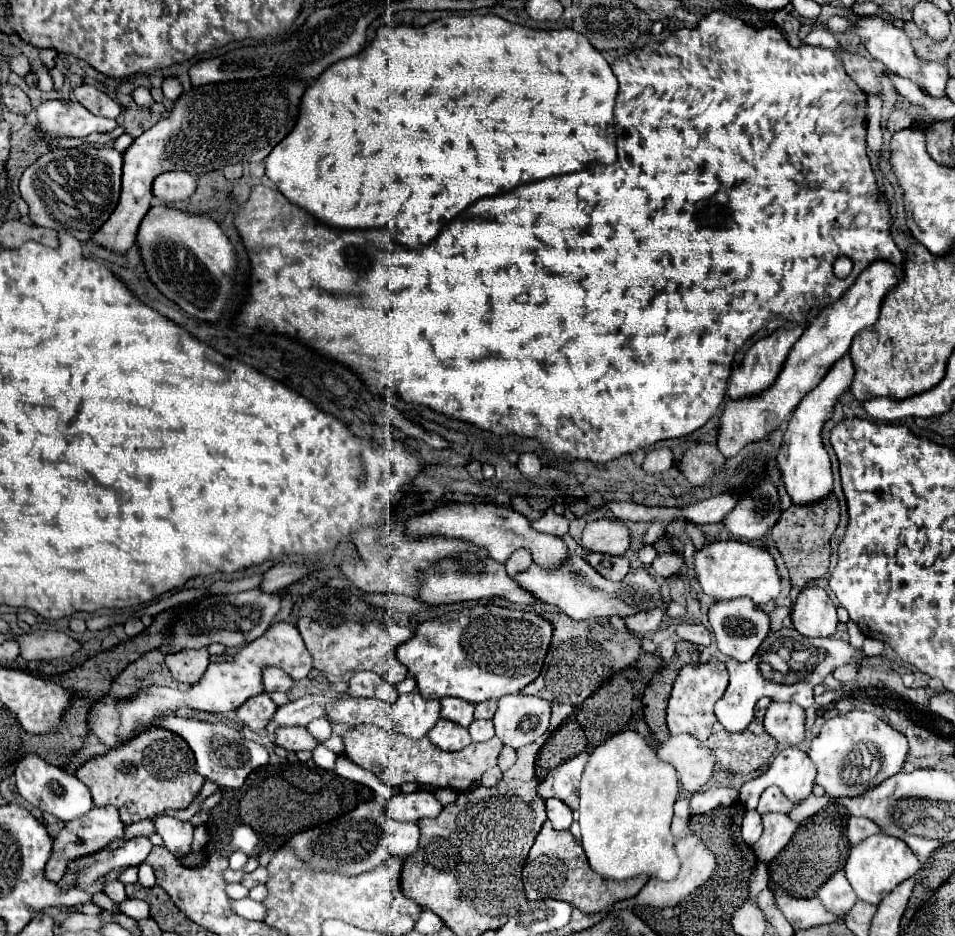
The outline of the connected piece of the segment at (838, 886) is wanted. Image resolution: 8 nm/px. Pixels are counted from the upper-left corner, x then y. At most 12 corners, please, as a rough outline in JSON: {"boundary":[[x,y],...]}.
{"boundary":[[844,870],[818,890],[834,914],[848,914],[858,900]]}

